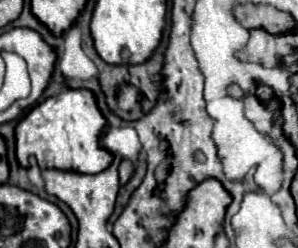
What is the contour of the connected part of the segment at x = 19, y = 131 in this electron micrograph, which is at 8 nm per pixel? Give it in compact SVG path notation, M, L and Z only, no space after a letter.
M66 90L34 106L16 126L16 160L22 168L36 162L42 170L72 166L84 174L96 174L110 166L112 156L100 148L100 136L106 126L90 90Z

